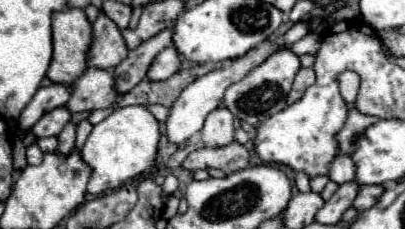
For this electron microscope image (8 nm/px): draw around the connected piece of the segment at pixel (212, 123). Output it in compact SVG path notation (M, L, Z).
M221 107L207 115L205 125L201 129L201 141L205 147L225 147L233 141L233 115Z

